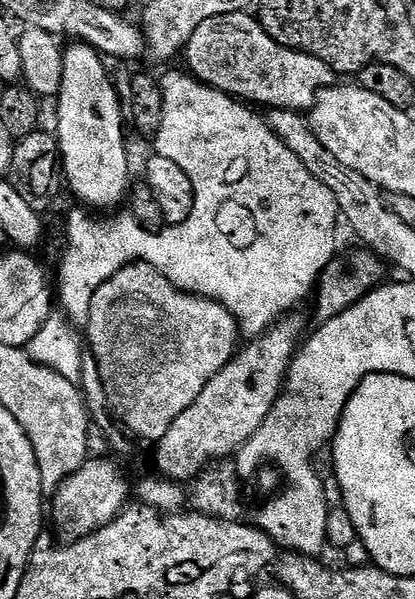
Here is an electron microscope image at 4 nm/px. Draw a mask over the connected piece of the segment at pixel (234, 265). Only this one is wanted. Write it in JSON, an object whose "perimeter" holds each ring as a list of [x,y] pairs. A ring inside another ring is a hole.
{"perimeter":[[[186,71],[183,72],[167,72],[164,76],[161,76],[163,86],[163,121],[159,131],[153,137],[153,143],[155,143],[154,151],[158,155],[177,162],[181,166],[181,170],[185,170],[189,174],[189,182],[193,182],[195,187],[195,211],[193,214],[189,214],[189,218],[185,218],[185,222],[164,227],[164,232],[155,232],[159,230],[135,230],[139,232],[127,232],[125,225],[118,224],[115,220],[102,220],[99,217],[102,215],[89,214],[86,207],[75,206],[79,208],[73,209],[67,216],[67,249],[64,250],[63,261],[59,264],[57,304],[58,307],[59,304],[63,307],[64,314],[73,323],[79,324],[79,326],[86,325],[87,311],[93,302],[93,294],[96,290],[106,280],[113,278],[113,274],[117,274],[117,270],[121,270],[126,264],[142,262],[153,266],[157,270],[161,270],[161,274],[165,274],[165,278],[169,278],[169,282],[173,282],[182,292],[192,292],[195,296],[204,296],[210,300],[215,300],[221,306],[225,306],[225,310],[229,310],[229,314],[233,314],[233,318],[239,324],[240,333],[244,337],[254,338],[267,331],[276,320],[288,315],[292,310],[298,309],[295,307],[307,295],[307,299],[312,295],[313,289],[319,283],[319,277],[330,266],[331,261],[336,259],[335,227],[341,224],[341,213],[337,206],[337,198],[333,194],[333,190],[329,190],[329,186],[325,186],[325,182],[317,182],[317,178],[313,178],[313,174],[309,174],[309,170],[305,170],[301,158],[297,158],[297,154],[293,154],[293,150],[289,150],[289,146],[285,146],[285,142],[281,142],[281,138],[271,129],[271,125],[267,123],[266,119],[262,115],[258,116],[255,113],[258,111],[254,107],[236,100],[234,96],[227,96],[224,92],[219,92],[216,88],[211,88],[207,84],[202,84],[194,76]]]}

